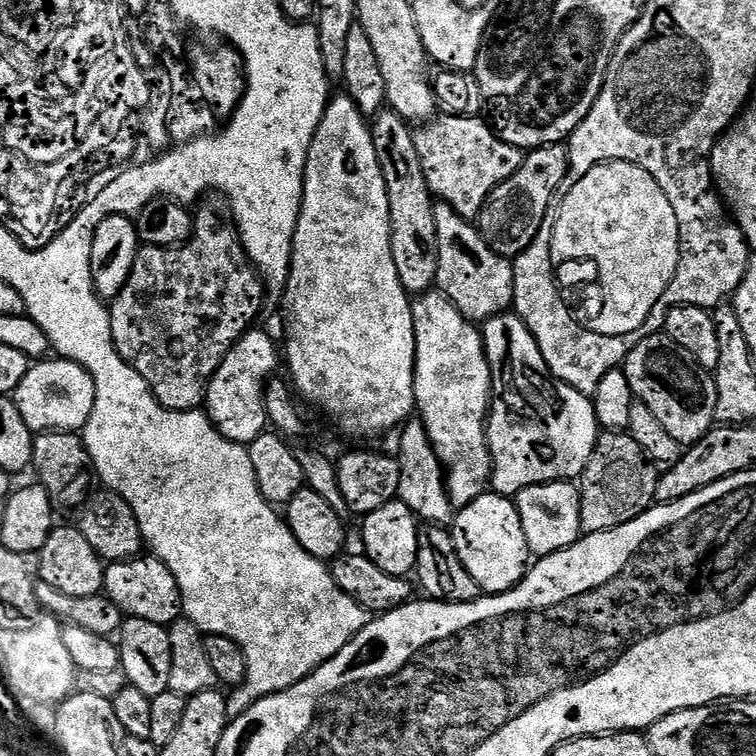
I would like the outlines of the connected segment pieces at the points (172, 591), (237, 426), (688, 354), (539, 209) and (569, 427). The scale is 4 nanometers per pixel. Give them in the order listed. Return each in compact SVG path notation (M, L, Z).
M141 554L134 560L118 560L104 569L104 591L125 617L146 618L146 622L158 622L171 626L181 619L180 591L174 574L162 561L151 554Z
M249 330L237 340L235 346L228 351L222 366L210 378L208 393L204 395L202 405L208 420L230 442L252 444L263 432L269 431L270 421L264 390L266 381L277 375L276 367L281 367L282 356L276 353L276 344L264 332Z
M683 304L668 309L662 332L638 342L622 367L632 387L633 397L639 403L650 406L654 418L662 422L670 438L691 446L697 444L717 423L716 377L709 370L718 366L722 351L718 342L718 326L714 326L709 309Z
M547 144L541 148L531 149L525 155L524 164L518 174L510 174L506 182L502 182L490 194L490 198L482 206L478 217L478 227L482 238L499 256L515 258L522 254L538 238L542 226L549 219L548 211L553 211L552 199L557 199L562 182L568 173L568 145Z
M501 314L490 320L483 321L482 335L484 337L484 353L488 356L488 365L492 371L492 402L488 410L488 449L492 455L492 478L490 481L491 491L500 496L514 498L524 488L535 484L552 484L555 480L575 481L586 470L586 462L590 462L590 454L594 454L598 425L596 423L596 411L589 397L583 396L574 386L566 386L552 373L550 366L546 366L546 358L542 358L542 350L538 350L538 342L534 334L525 326L524 321L515 314Z

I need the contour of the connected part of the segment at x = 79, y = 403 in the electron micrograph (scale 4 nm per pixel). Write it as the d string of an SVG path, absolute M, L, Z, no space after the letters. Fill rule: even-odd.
M48 359L33 363L26 378L22 378L22 382L16 387L14 399L18 410L22 410L22 419L34 434L76 432L83 429L85 422L90 418L90 410L94 410L94 378L73 360Z

